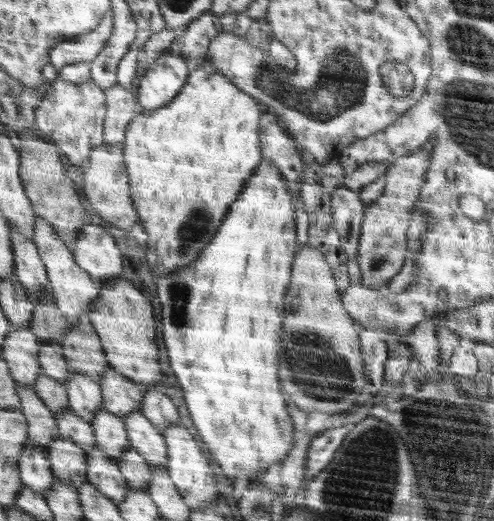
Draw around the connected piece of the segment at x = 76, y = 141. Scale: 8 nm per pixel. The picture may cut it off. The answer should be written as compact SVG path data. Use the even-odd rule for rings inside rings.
M59 75L45 99L35 107L35 113L41 134L53 140L75 165L85 167L89 163L92 151L106 144L108 94L95 80L77 85Z

